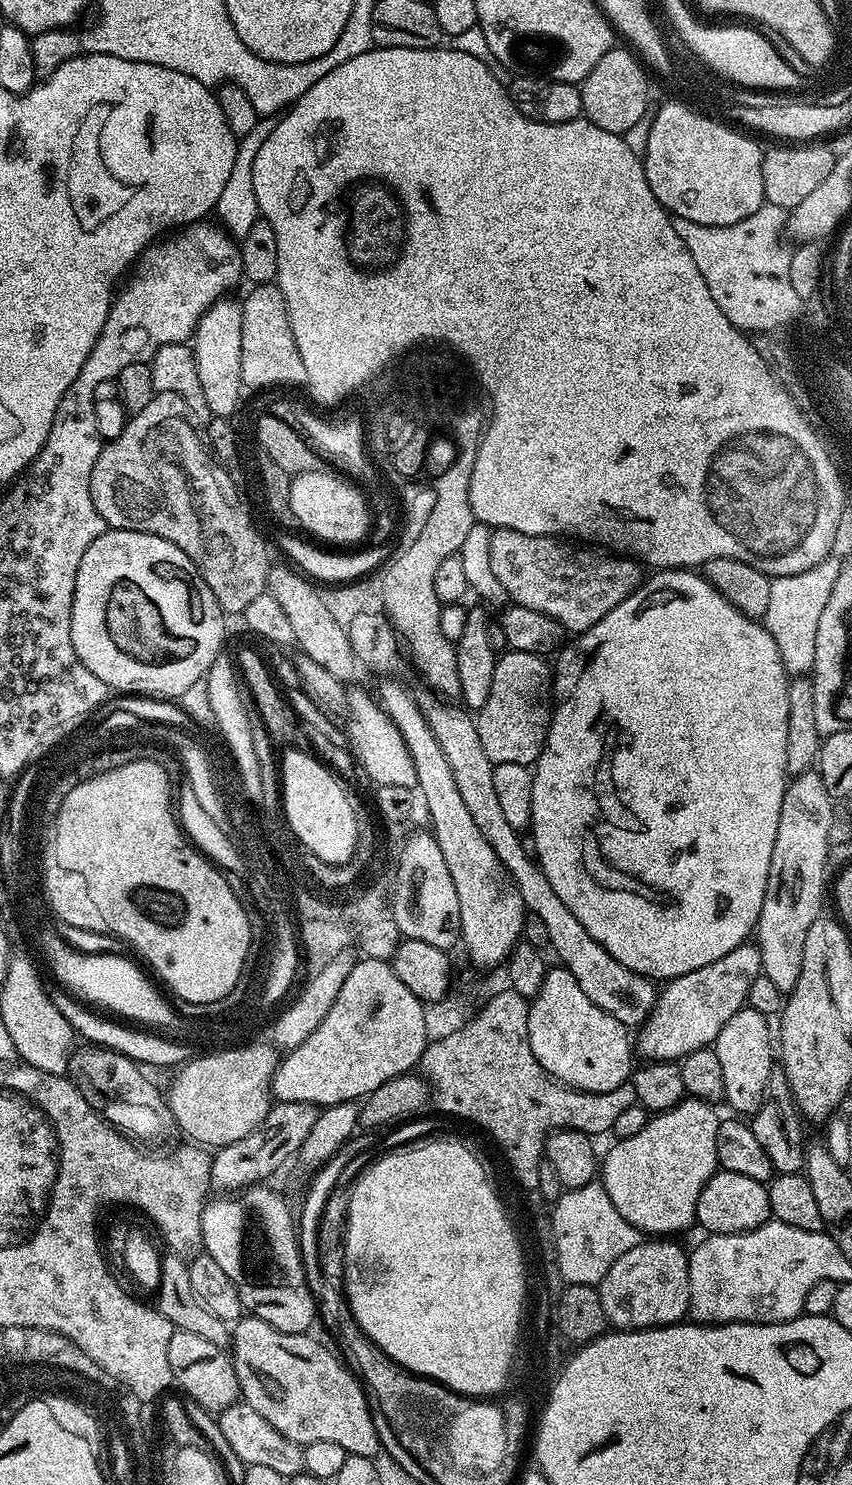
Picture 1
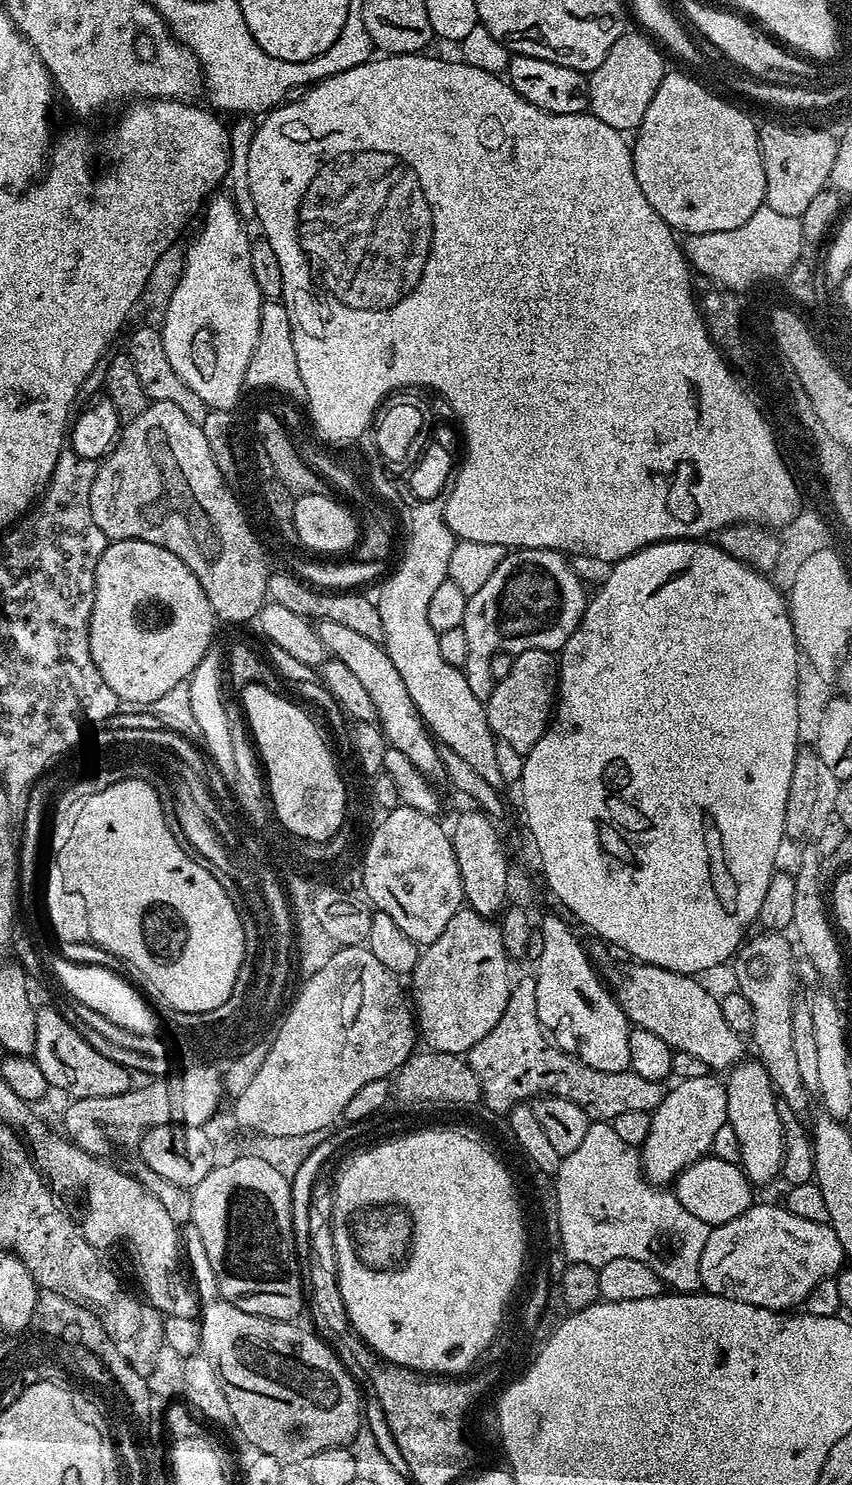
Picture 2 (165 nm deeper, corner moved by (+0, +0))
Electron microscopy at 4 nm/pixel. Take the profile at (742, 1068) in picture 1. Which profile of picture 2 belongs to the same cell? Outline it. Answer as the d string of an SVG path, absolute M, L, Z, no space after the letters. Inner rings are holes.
M745 1058L733 1064L726 1076L726 1110L728 1122L734 1126L734 1134L740 1147L739 1165L748 1175L754 1186L768 1184L780 1176L780 1167L784 1161L784 1131L782 1122L778 1122L778 1093L772 1086L770 1074L755 1058Z

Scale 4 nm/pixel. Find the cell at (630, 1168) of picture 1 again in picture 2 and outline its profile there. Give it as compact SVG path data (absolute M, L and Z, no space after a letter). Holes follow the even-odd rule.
M709 1074L702 1078L690 1078L676 1082L673 1088L669 1087L664 1093L662 1102L652 1113L650 1134L646 1134L646 1142L639 1149L640 1163L644 1166L644 1176L653 1186L668 1186L680 1175L683 1168L689 1168L703 1156L709 1155L714 1142L714 1134L728 1122L726 1110L726 1090L723 1079L715 1080L715 1075Z

